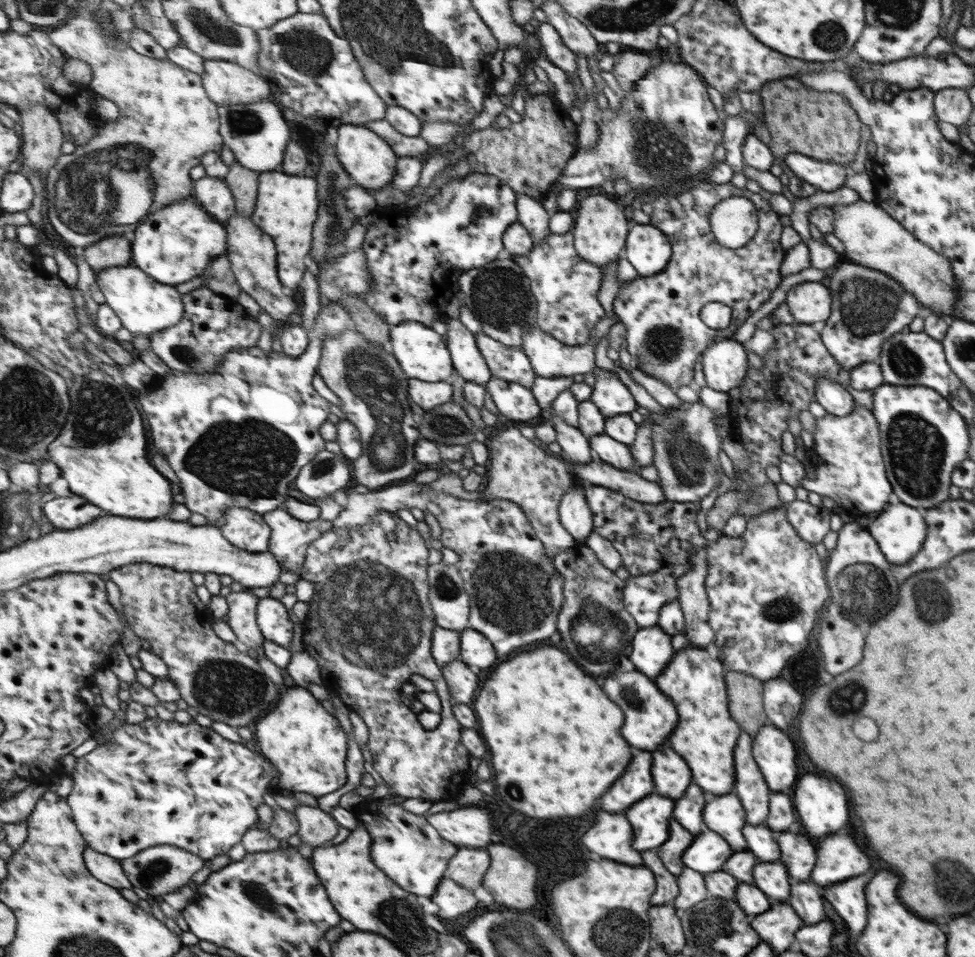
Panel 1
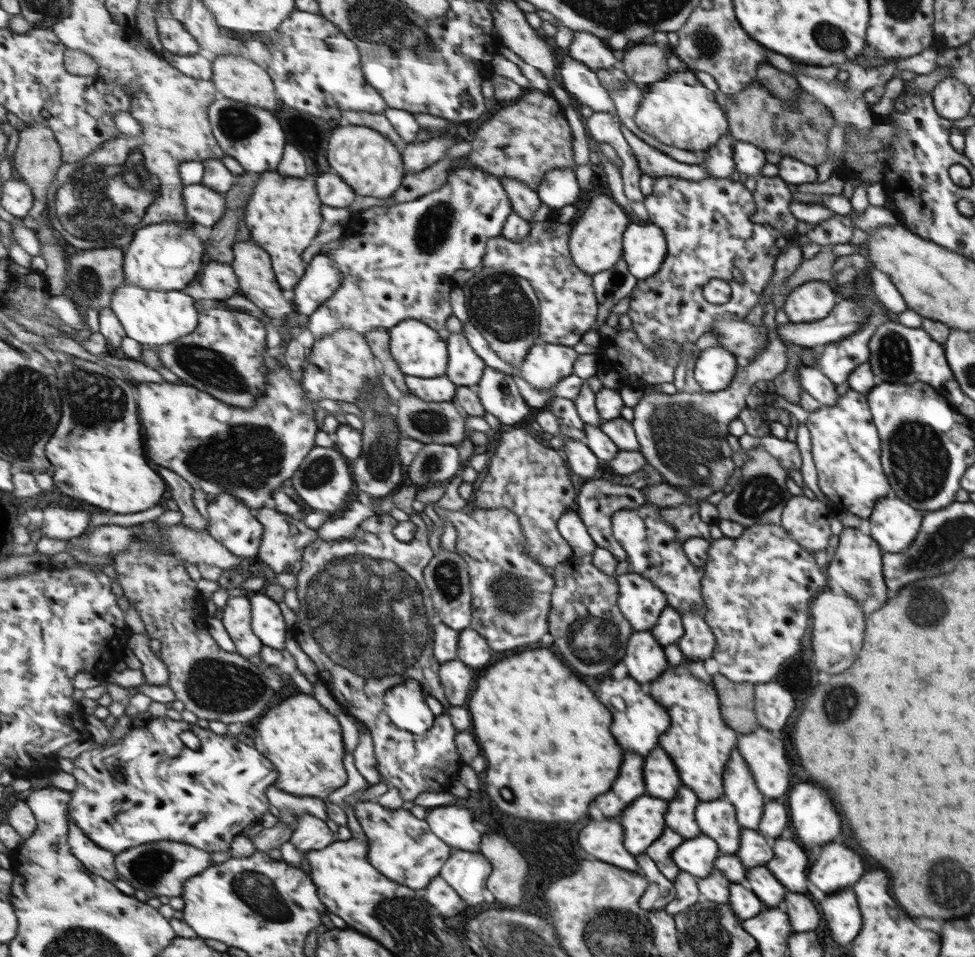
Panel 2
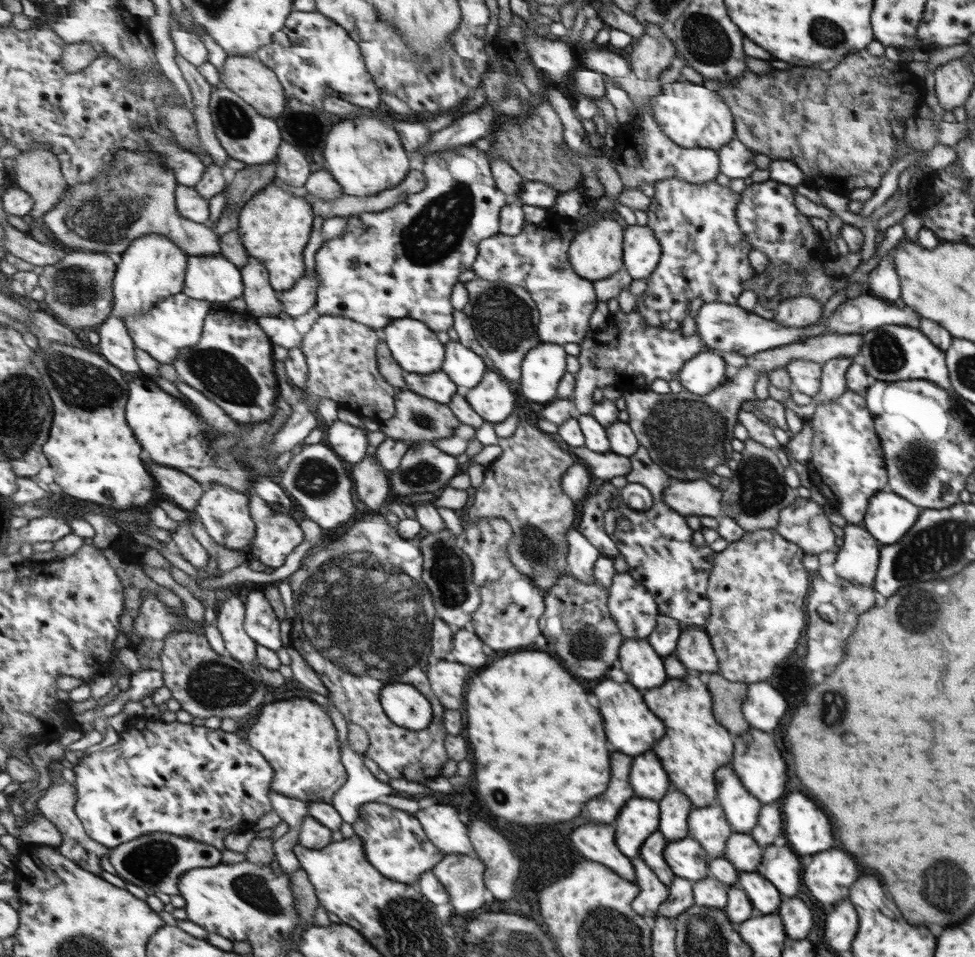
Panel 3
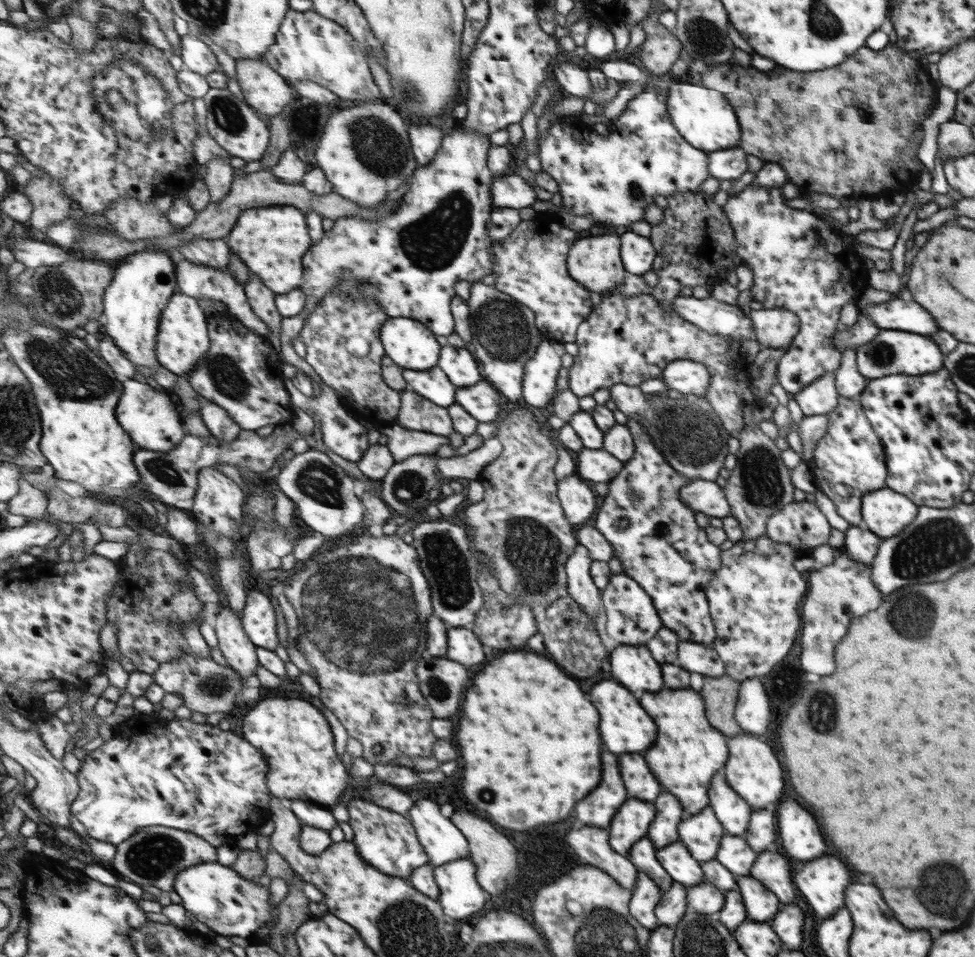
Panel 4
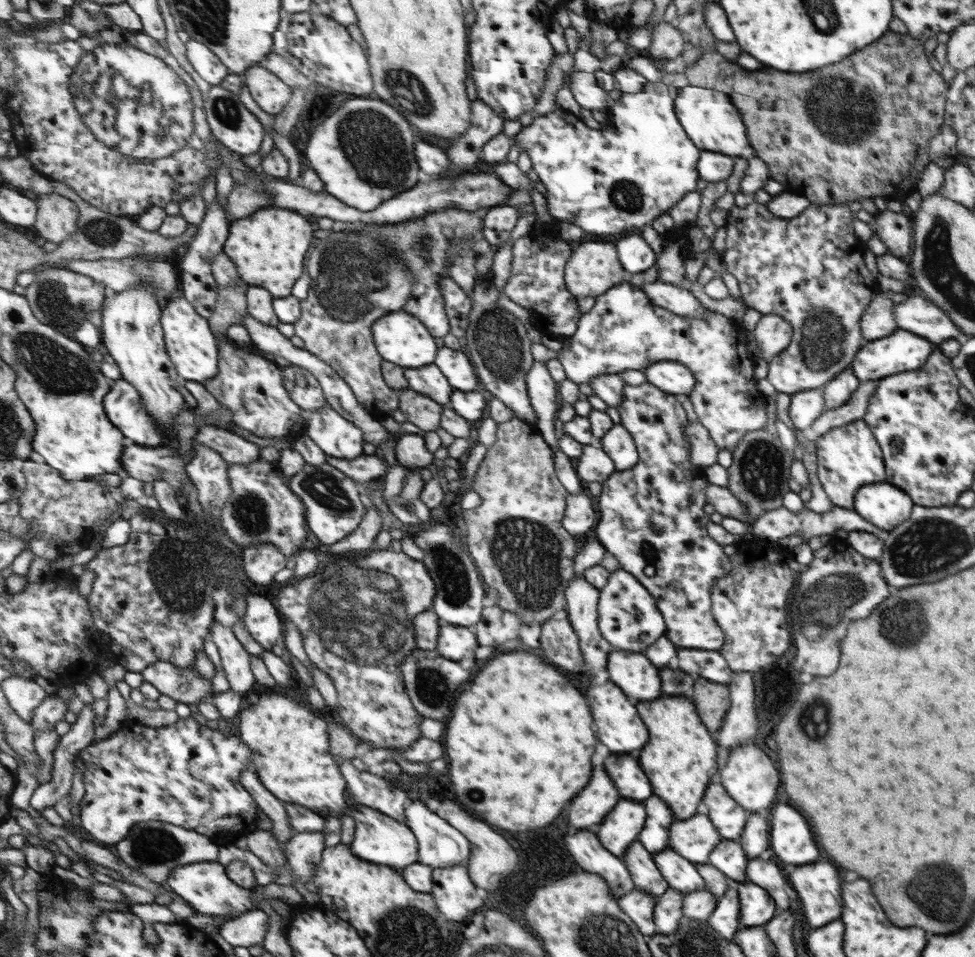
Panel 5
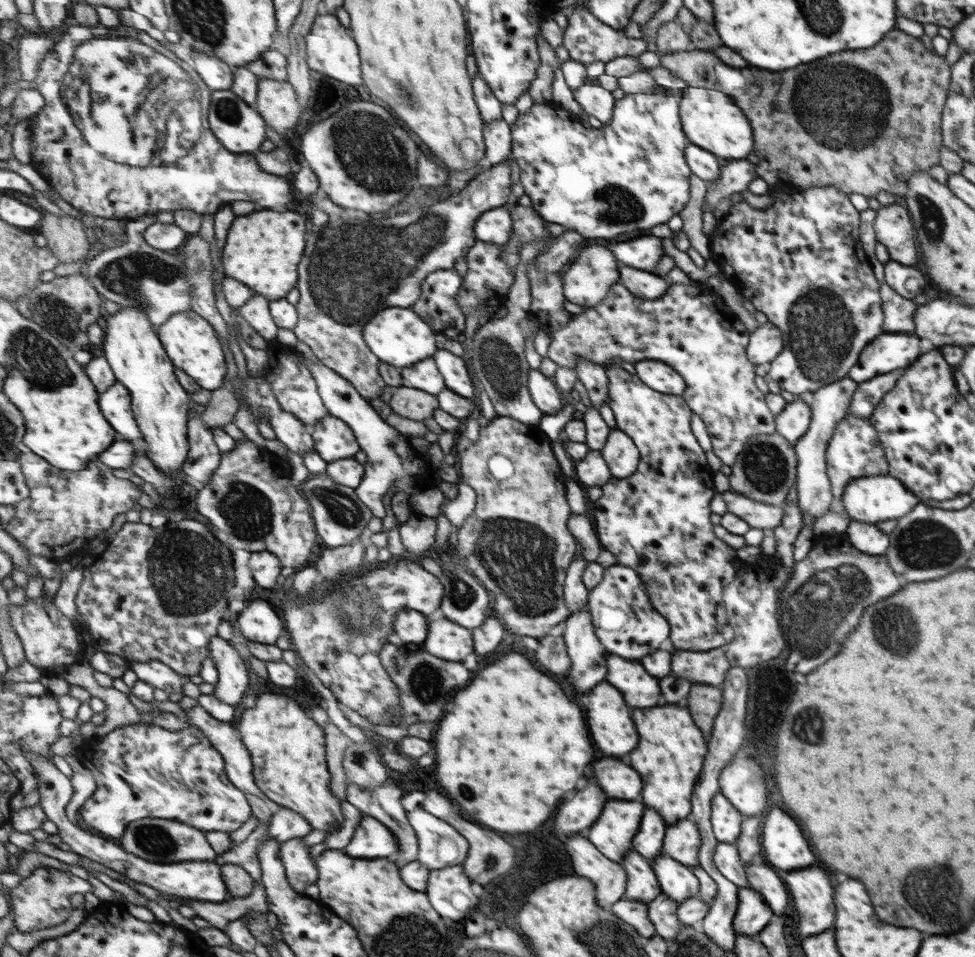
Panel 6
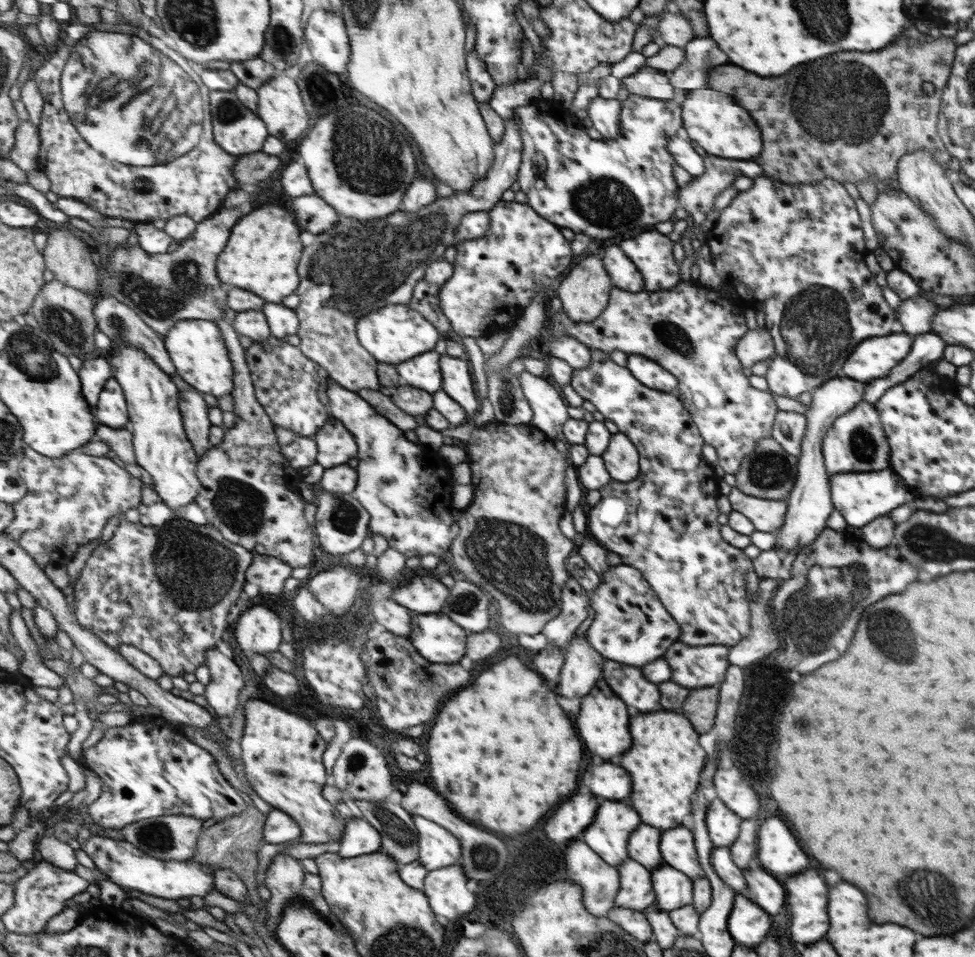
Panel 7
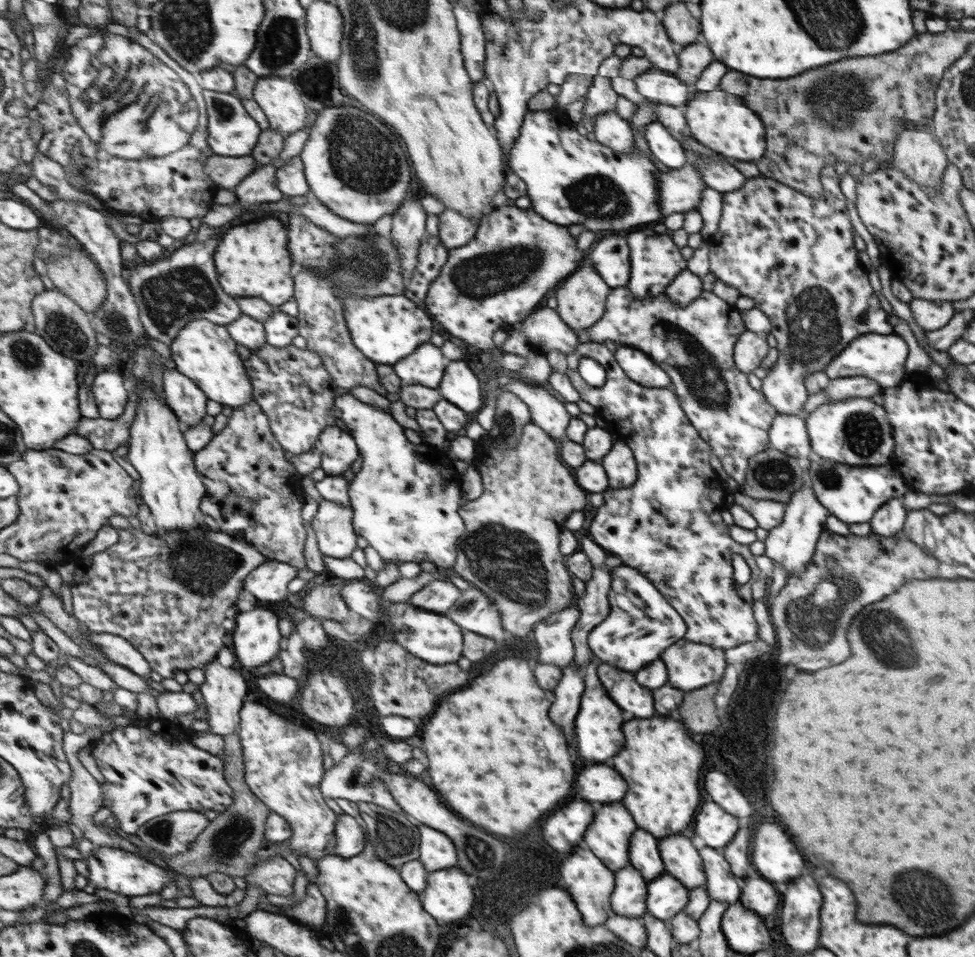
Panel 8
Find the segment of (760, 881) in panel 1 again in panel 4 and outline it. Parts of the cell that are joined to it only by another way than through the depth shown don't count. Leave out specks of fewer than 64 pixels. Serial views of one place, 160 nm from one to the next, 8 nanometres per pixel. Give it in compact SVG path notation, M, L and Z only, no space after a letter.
M736 875L734 879L737 891L743 897L749 921L769 920L775 916L779 902L763 884L749 875Z

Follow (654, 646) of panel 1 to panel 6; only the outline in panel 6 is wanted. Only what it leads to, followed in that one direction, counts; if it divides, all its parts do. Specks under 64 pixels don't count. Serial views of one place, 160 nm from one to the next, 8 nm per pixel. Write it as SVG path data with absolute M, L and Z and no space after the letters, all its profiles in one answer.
M607 654L606 664L607 674L603 682L613 685L613 688L621 688L621 692L625 692L625 700L629 700L629 706L651 708L657 704L661 694L657 678L649 676L640 662Z

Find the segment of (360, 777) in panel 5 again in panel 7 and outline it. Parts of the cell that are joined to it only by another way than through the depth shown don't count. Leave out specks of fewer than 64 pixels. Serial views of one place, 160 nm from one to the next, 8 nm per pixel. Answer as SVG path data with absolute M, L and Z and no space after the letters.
M388 799L382 801L356 800L363 816L379 830L383 837L381 852L391 855L400 866L420 857L420 832L414 816L401 804Z

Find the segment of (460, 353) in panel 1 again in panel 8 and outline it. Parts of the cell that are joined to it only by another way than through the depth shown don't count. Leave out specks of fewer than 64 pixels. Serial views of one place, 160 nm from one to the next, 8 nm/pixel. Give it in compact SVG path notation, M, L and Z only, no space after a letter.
M463 360L451 361L445 371L445 380L440 384L443 396L457 404L467 413L478 412L483 408L483 390L481 380Z

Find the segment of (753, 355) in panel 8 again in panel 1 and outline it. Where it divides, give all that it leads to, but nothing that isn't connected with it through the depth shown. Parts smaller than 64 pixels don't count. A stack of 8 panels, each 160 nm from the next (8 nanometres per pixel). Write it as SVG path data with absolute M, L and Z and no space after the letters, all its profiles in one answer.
M805 281L790 286L784 298L795 323L822 325L830 315L830 294L824 281Z

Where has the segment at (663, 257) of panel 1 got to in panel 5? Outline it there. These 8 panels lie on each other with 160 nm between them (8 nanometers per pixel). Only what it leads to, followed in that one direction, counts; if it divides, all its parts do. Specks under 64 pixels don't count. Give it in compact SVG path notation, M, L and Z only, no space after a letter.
M624 236L621 240L614 242L617 247L617 256L620 263L630 275L654 268L659 254L653 252L653 244L645 240L645 236Z

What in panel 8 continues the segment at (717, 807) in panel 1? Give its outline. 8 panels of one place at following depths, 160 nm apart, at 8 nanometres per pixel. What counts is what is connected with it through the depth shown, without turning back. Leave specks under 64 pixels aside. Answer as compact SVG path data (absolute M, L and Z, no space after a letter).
M664 836L659 839L659 851L666 872L680 880L685 889L705 886L706 878L701 857L687 837Z

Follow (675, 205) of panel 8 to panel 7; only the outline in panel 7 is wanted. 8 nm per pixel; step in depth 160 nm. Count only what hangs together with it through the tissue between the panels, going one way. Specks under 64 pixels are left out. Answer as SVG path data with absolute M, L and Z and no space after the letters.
M705 155L703 159L704 171L701 176L692 177L692 181L681 186L679 192L679 209L684 211L690 219L692 226L698 226L705 221L707 214L713 209L714 200L725 190L738 176L753 179L763 174L762 168L756 160L733 160L719 158L718 156Z

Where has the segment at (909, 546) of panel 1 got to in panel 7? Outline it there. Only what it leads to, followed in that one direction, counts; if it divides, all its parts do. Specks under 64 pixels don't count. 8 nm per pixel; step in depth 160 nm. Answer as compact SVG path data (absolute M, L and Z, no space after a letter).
M889 467L872 472L827 474L827 479L833 508L839 511L847 525L853 527L864 527L873 519L879 519L883 514L887 514L889 510L901 504L912 503L916 496Z

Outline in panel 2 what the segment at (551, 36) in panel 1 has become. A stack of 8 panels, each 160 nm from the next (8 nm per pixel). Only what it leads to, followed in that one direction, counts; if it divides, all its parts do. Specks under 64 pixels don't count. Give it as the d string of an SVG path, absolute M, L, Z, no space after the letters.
M566 51L561 52L561 84L564 95L571 94L581 104L589 106L595 113L613 113L615 107L605 88L599 85L595 72L571 58Z

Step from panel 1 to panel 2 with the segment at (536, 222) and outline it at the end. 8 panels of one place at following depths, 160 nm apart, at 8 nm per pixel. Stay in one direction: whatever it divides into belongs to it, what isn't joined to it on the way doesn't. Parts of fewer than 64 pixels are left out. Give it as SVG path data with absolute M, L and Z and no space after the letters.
M504 176L501 180L512 200L512 208L515 212L525 220L533 222L535 213L541 209L541 205L544 203L540 199L539 193L522 179Z

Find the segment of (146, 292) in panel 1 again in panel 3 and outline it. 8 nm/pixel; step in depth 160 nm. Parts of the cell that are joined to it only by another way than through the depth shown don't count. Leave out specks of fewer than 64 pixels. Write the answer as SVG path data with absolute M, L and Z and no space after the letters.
M179 293L157 303L151 311L138 312L126 320L126 327L137 347L163 364L173 364L184 348L194 347L204 334L204 322L213 311L211 302Z

